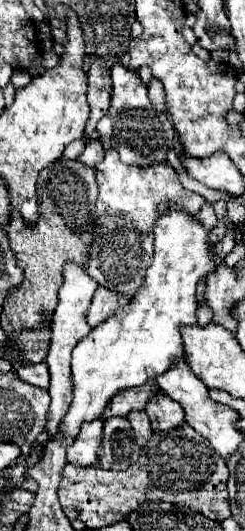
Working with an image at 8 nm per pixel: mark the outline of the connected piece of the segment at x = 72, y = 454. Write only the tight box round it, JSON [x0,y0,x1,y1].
[67,420,103,468]

